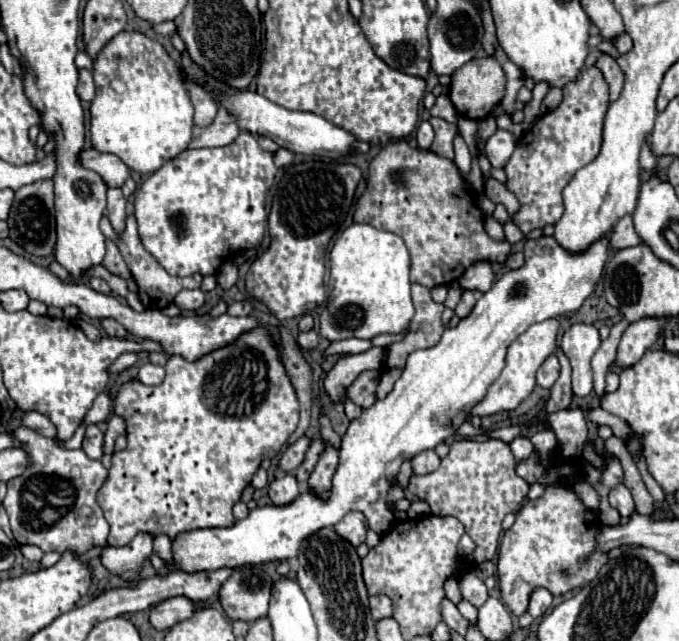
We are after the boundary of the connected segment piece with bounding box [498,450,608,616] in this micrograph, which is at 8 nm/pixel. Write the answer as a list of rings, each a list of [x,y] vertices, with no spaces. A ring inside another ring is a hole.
[[[534,450],[526,460],[516,462],[516,474],[528,484],[538,482],[544,486],[544,494],[526,502],[516,512],[514,526],[504,534],[498,552],[498,584],[504,604],[512,614],[522,616],[528,610],[530,594],[536,588],[550,588],[552,596],[566,594],[592,582],[598,570],[608,562],[606,552],[598,548],[600,524],[596,514],[584,506],[574,492],[574,484],[584,478],[582,458],[562,458],[556,462],[544,462]],[[568,570],[568,576],[562,574]]]

